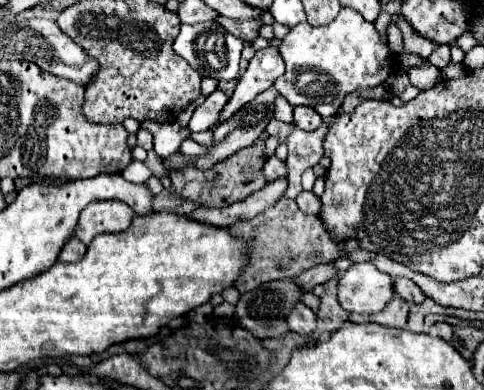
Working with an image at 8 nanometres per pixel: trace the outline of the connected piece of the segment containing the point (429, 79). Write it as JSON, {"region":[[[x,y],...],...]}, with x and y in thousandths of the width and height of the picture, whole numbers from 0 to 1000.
{"region":[[[880,159],[880,164],[868,164],[868,169],[851,169],[843,179],[843,195],[847,195],[847,210],[860,226],[884,231],[884,226],[893,226],[909,205],[909,179],[897,174],[888,159]]]}

